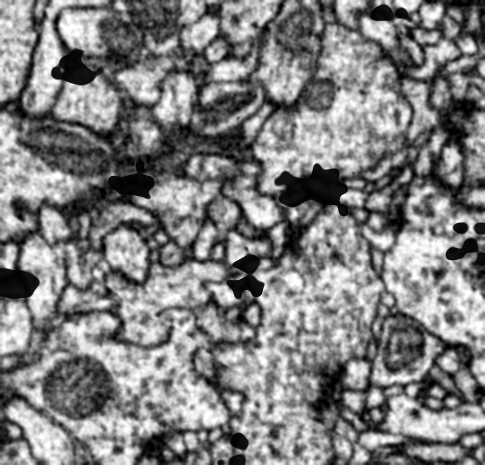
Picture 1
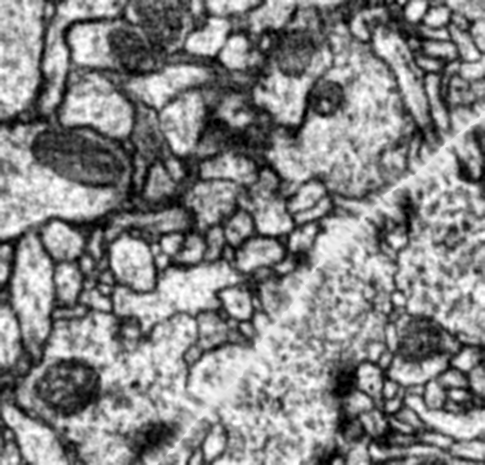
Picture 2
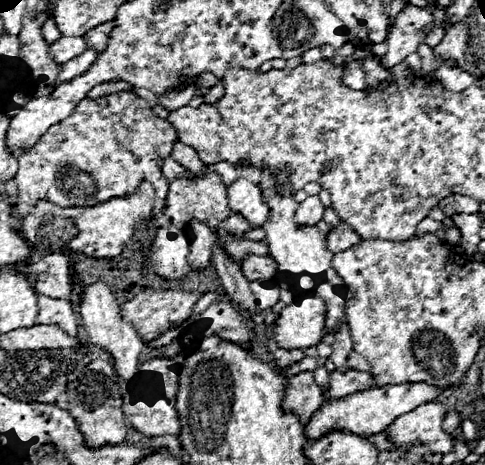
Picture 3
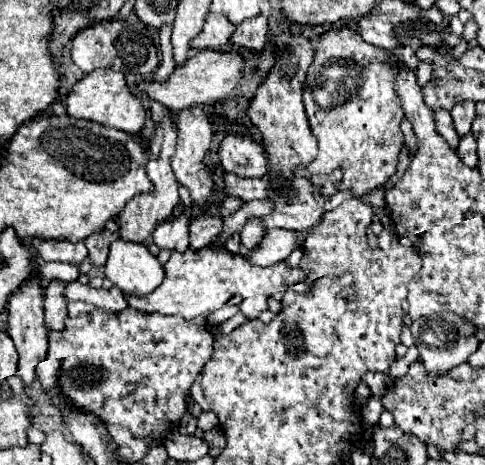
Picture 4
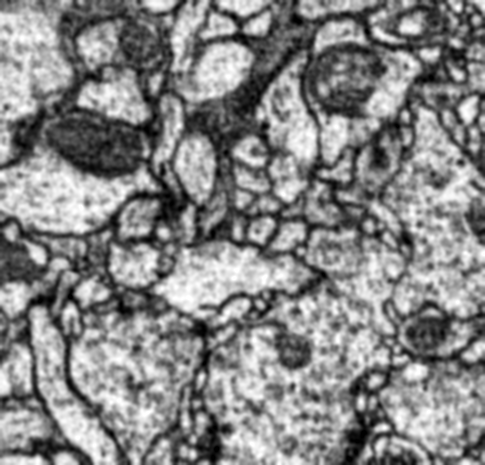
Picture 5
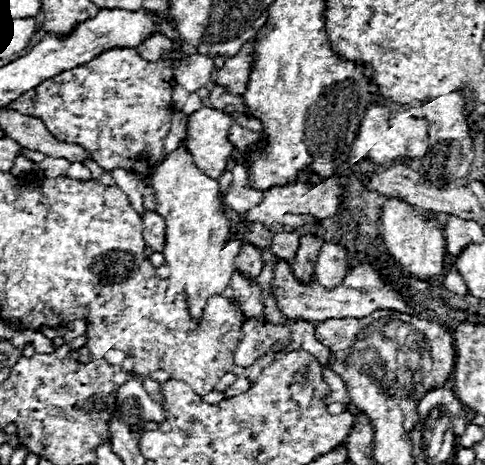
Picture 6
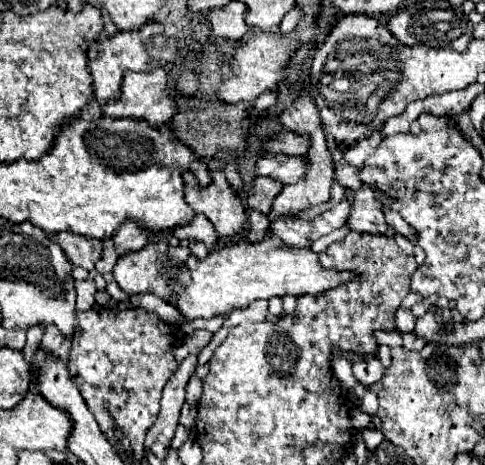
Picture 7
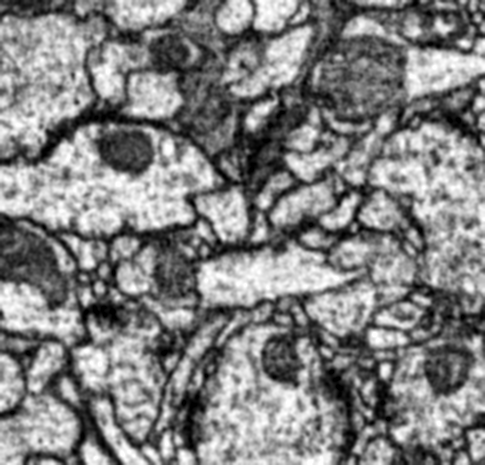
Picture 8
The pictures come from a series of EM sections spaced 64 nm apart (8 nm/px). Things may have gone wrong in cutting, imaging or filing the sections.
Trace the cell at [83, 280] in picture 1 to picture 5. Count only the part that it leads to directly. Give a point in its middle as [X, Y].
[70, 319]

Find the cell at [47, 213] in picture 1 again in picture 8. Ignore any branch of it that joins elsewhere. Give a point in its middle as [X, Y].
[89, 253]

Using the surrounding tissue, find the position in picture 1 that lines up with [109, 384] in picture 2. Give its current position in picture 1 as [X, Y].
[121, 385]

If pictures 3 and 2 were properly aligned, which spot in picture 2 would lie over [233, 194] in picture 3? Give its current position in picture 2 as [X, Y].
[278, 238]

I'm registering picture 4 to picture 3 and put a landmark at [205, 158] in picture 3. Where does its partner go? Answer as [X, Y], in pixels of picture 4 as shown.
[316, 221]

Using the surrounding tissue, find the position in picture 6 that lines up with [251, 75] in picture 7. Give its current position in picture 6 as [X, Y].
[408, 251]

